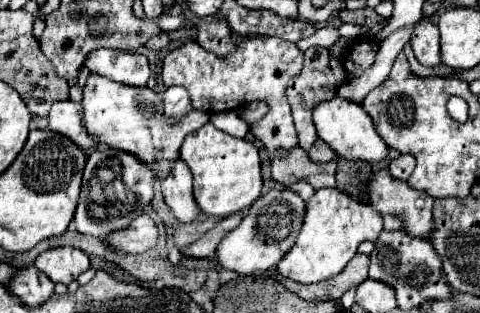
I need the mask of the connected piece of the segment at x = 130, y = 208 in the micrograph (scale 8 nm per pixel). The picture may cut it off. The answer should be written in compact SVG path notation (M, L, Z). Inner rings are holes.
M119 149L93 151L87 157L81 197L75 211L77 231L105 239L115 231L127 229L135 217L139 217L147 207L151 207L153 185L155 185L155 167L141 161L133 153L123 153ZM115 163L121 165L119 173L113 169Z

